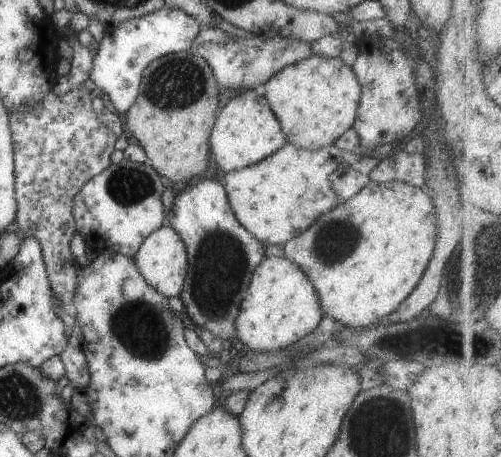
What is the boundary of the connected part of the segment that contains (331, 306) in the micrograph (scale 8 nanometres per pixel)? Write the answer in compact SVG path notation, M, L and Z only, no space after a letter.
M370 181L359 193L340 203L333 211L320 215L310 228L290 239L284 252L314 287L323 317L328 316L343 326L364 329L391 315L416 288L432 258L438 234L437 212L426 188L396 181Z

